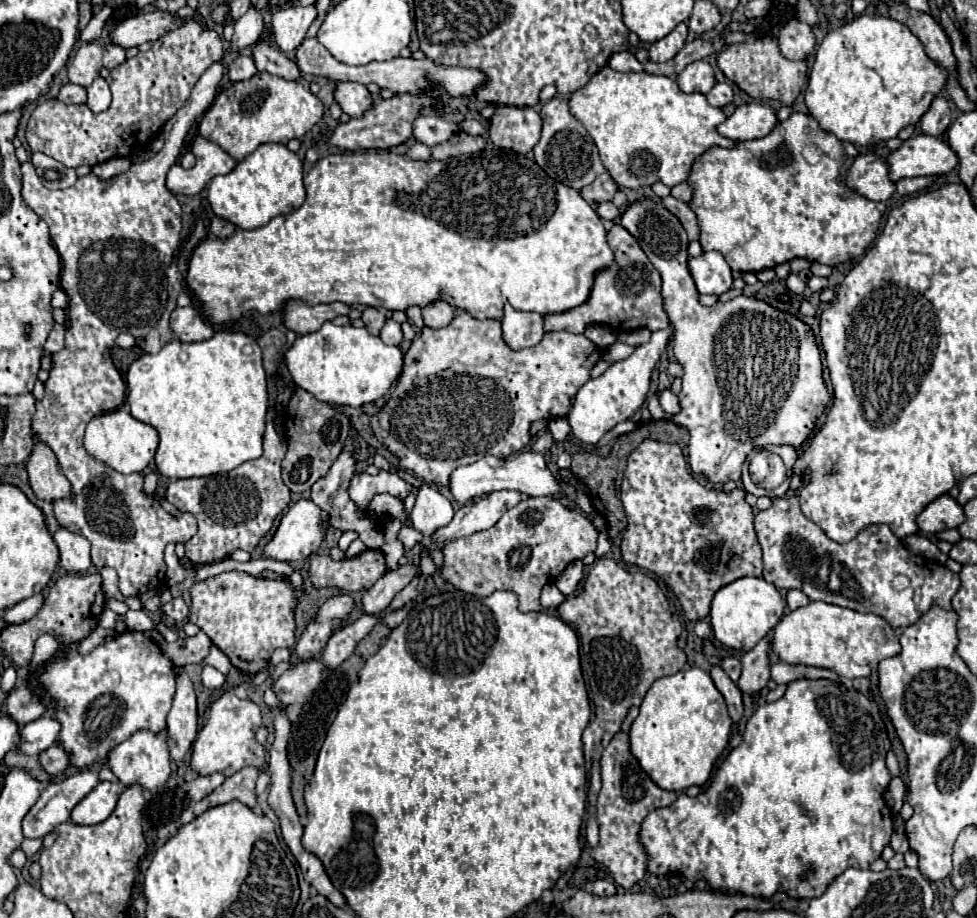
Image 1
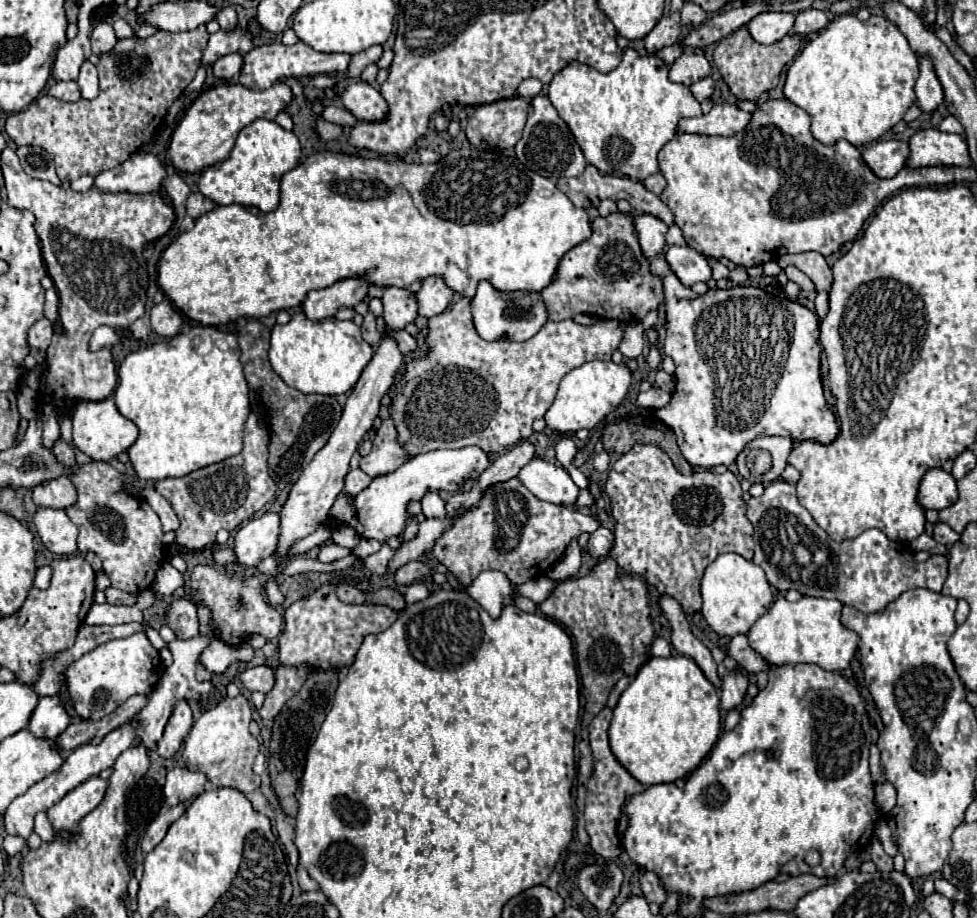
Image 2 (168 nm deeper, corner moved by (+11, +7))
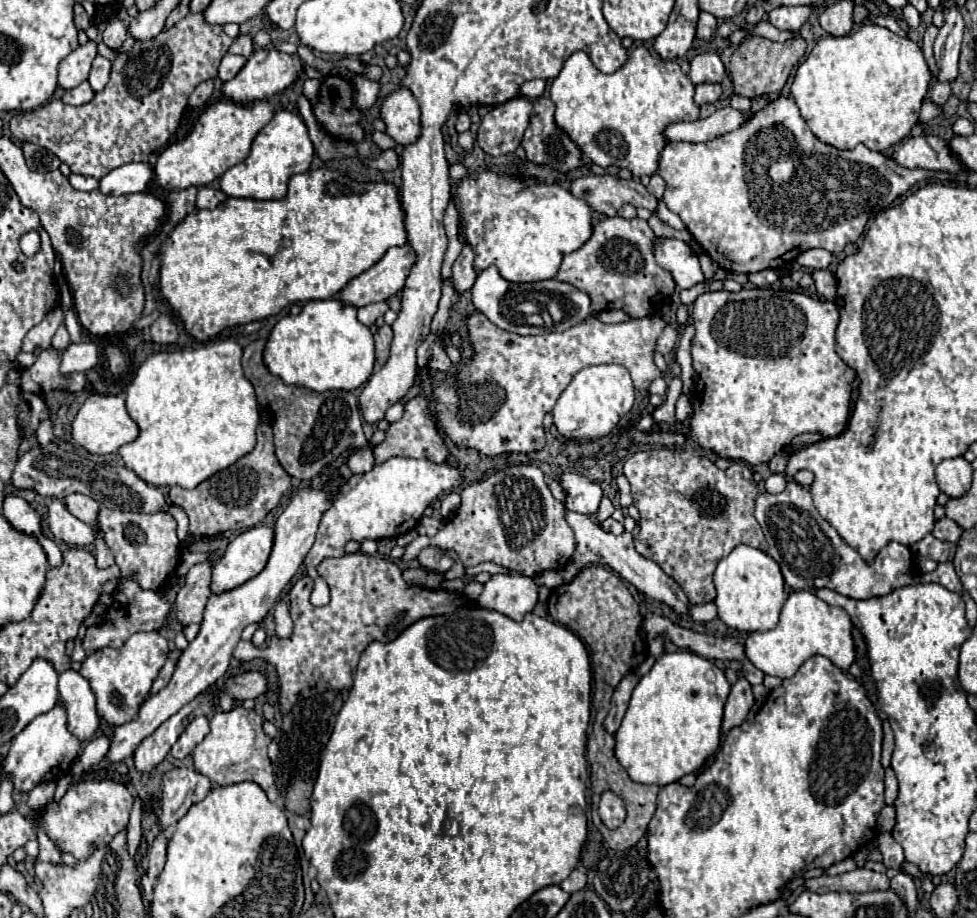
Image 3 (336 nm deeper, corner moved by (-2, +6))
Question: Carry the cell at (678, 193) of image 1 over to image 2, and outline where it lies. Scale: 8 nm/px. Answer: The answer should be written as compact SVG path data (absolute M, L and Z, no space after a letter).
M657 173L657 175L649 175L647 179L643 179L643 187L653 191L655 195L659 195L663 189L665 189L665 179Z

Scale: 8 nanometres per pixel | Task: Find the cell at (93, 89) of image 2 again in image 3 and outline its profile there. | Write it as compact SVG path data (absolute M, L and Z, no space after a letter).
M96 56L96 60L92 62L92 70L90 70L90 86L94 92L102 92L104 86L108 84L108 78L110 78L110 60L102 58L102 56Z

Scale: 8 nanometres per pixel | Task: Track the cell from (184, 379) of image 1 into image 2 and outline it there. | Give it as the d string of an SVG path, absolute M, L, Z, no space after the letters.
M195 325L189 333L185 335L177 335L173 339L167 339L167 341L161 341L161 343L155 343L151 347L145 347L145 349L139 349L135 353L129 353L125 357L125 361L121 363L121 367L117 370L119 385L115 389L115 405L119 409L119 413L127 419L131 419L137 429L139 429L139 437L137 441L127 449L127 457L137 473L139 479L145 479L145 481L161 481L161 479L167 479L167 477L185 477L189 475L191 471L197 471L201 467L207 467L207 465L213 465L213 463L219 463L227 457L233 457L237 455L241 449L243 449L243 429L245 429L245 421L247 421L247 415L249 415L249 387L247 387L247 381L245 381L245 375L243 375L243 367L239 363L239 345L237 345L237 337L229 333L229 349L221 351L219 347L209 347L205 353L199 349L199 343L203 341L217 341L217 339L225 339L227 335L217 331L215 327L203 327L203 325Z

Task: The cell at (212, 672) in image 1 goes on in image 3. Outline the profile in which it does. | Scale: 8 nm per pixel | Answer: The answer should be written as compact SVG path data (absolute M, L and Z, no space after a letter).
M360 552L322 560L318 574L330 586L332 600L328 606L316 608L310 604L308 596L312 592L312 578L302 576L290 590L290 614L294 620L292 636L288 640L272 638L266 648L258 648L252 642L240 640L234 650L234 658L240 662L260 658L278 670L282 688L282 714L288 712L298 698L314 696L328 688L350 688L360 654L364 652L366 644L370 644L370 640L390 642L424 616L450 614L468 604L464 596L454 592L408 586L402 578L402 570L392 560Z

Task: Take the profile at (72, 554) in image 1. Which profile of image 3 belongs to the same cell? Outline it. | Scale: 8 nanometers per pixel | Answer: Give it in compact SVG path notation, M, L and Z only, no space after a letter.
M52 500L48 504L48 528L58 538L60 542L74 546L74 548L84 548L94 542L96 530L82 520L74 518L60 500Z

